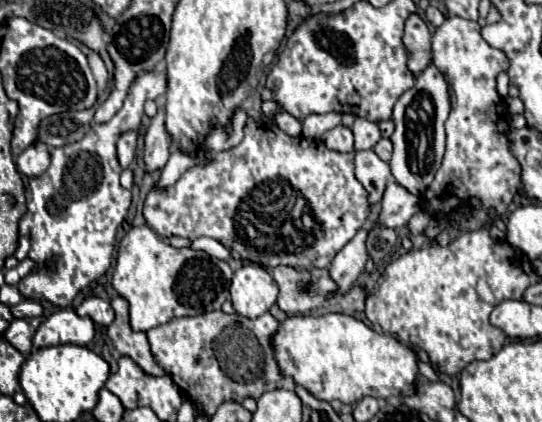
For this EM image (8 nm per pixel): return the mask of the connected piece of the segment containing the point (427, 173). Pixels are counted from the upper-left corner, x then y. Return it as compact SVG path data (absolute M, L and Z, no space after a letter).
M434 64L416 78L416 84L406 90L394 106L394 132L390 136L394 144L394 154L390 160L390 168L396 182L400 182L400 186L404 186L406 190L412 190L412 194L416 196L424 192L424 186L430 186L436 170L442 164L446 142L444 122L448 118L448 112L448 84L444 82L444 76L436 70Z

